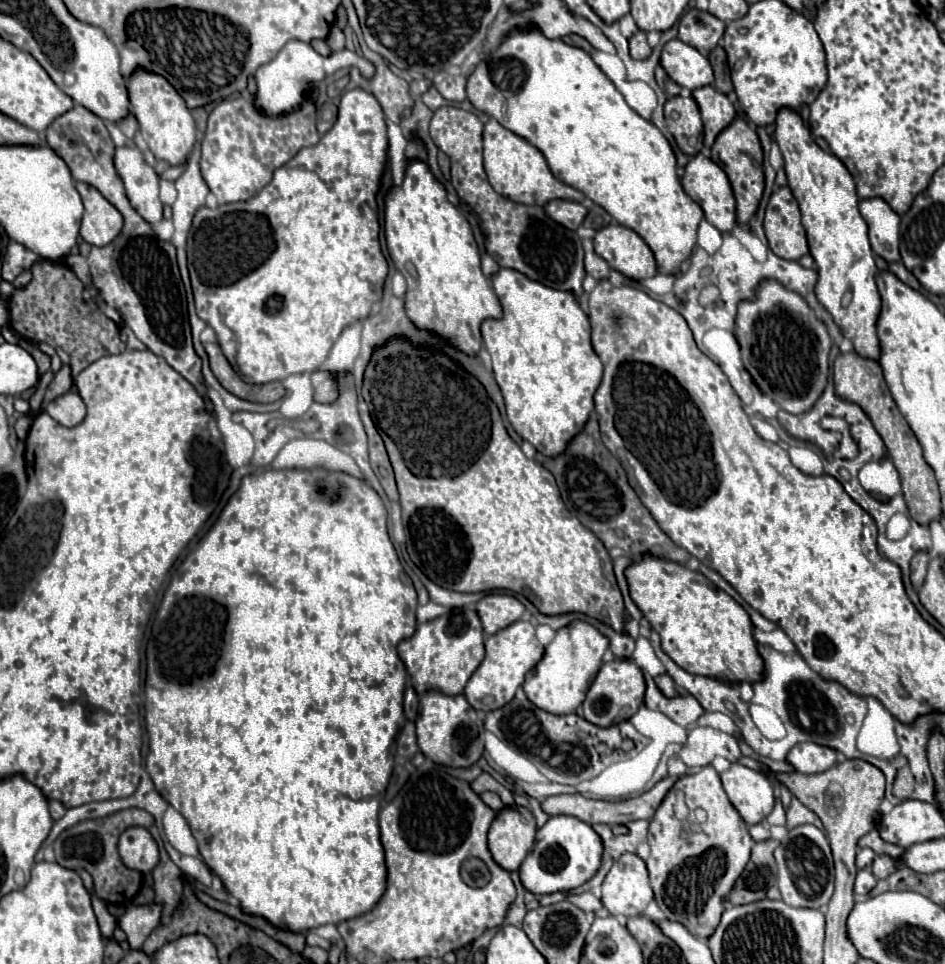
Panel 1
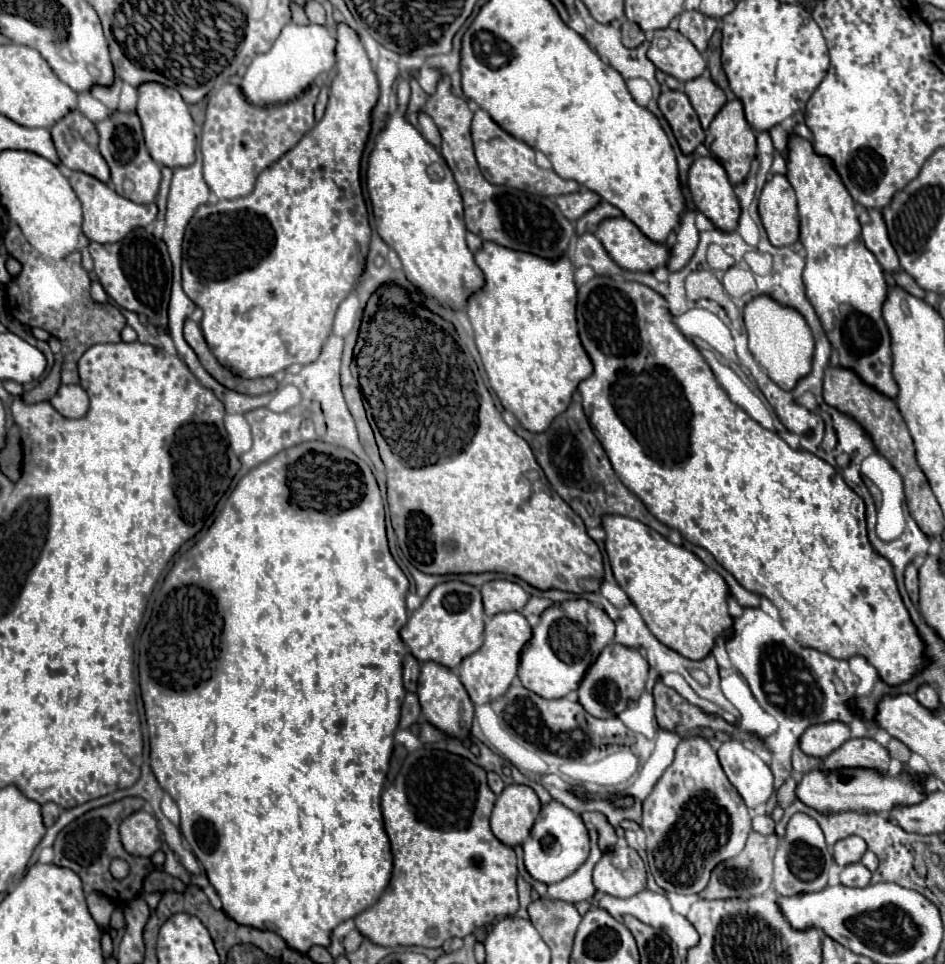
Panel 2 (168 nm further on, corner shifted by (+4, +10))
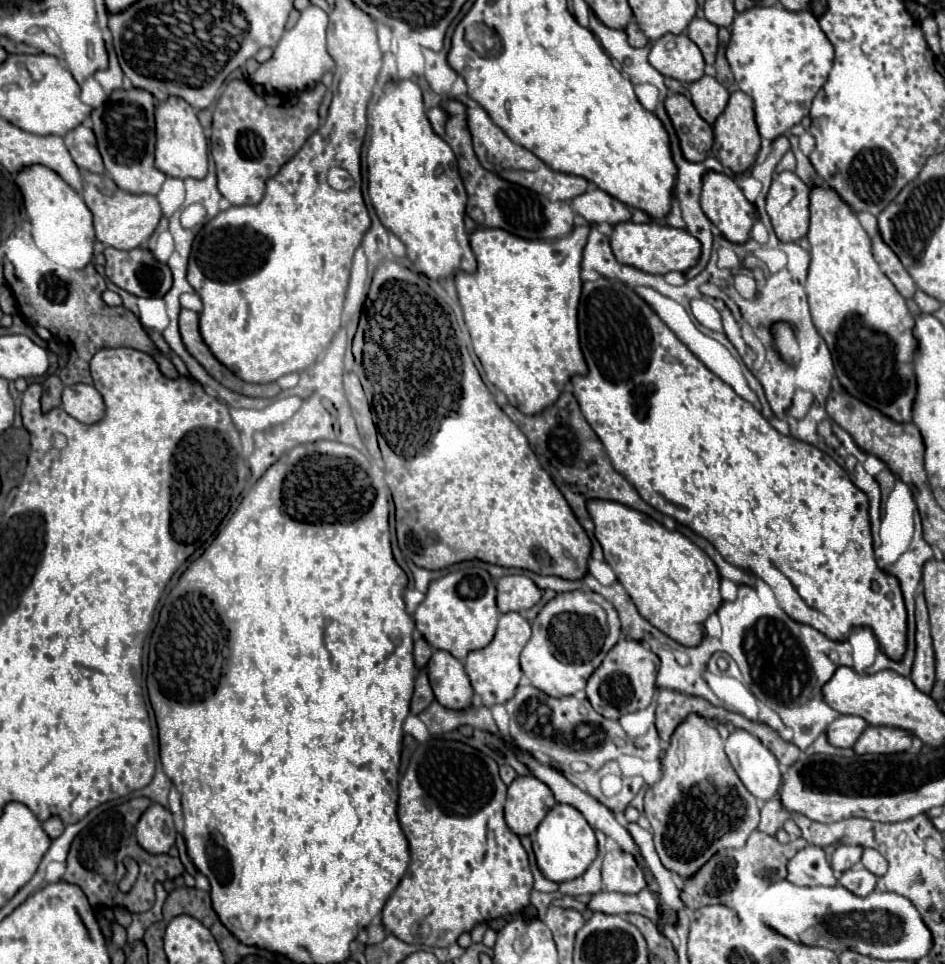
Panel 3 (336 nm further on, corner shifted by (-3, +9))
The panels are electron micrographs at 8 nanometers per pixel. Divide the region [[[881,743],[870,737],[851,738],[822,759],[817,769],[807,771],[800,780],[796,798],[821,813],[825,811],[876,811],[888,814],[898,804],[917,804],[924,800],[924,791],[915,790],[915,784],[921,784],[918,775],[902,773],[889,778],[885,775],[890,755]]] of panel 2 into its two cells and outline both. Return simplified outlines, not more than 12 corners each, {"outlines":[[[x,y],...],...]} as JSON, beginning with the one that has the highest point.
{"outlines":[[[870,737],[851,738],[817,769],[866,768],[885,775],[890,755]],[[807,771],[796,798],[821,813],[924,800],[918,775]]]}

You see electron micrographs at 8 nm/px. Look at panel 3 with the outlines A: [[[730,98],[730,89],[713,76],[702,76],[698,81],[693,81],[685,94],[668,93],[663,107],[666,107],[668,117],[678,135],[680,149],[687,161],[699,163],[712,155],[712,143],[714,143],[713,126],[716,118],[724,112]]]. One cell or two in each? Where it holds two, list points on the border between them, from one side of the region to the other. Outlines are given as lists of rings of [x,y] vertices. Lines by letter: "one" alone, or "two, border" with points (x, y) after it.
A: two, border (687, 92), (695, 110), (712, 126)

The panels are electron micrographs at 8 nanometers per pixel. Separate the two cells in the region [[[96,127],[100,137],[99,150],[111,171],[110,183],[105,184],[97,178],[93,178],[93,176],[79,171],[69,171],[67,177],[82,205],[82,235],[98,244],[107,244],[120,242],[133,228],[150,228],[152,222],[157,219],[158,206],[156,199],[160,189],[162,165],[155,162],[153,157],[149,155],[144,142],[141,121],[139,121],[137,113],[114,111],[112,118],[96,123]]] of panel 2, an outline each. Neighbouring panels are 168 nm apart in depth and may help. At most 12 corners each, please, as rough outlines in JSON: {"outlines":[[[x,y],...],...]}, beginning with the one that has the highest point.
{"outlines":[[[137,113],[96,123],[109,184],[136,204],[156,203],[162,165]],[[85,172],[67,177],[82,205],[82,235],[120,242],[150,228],[157,203],[126,200]]]}

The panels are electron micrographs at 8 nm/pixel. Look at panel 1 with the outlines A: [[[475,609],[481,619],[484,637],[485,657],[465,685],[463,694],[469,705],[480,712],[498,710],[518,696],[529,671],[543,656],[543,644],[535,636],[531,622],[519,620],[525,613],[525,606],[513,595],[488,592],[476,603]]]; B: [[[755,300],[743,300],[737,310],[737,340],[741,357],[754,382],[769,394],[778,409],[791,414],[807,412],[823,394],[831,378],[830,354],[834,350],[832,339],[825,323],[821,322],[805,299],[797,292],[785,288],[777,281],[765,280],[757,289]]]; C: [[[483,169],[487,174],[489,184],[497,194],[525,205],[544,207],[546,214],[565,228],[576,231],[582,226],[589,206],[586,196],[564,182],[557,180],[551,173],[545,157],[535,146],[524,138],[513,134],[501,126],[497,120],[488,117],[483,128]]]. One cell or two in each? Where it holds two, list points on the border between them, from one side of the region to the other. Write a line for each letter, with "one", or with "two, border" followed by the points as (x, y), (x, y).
A: two, border (518, 620), (501, 629), (485, 636)
B: one
C: two, border (584, 203), (557, 198), (552, 199), (544, 207)

